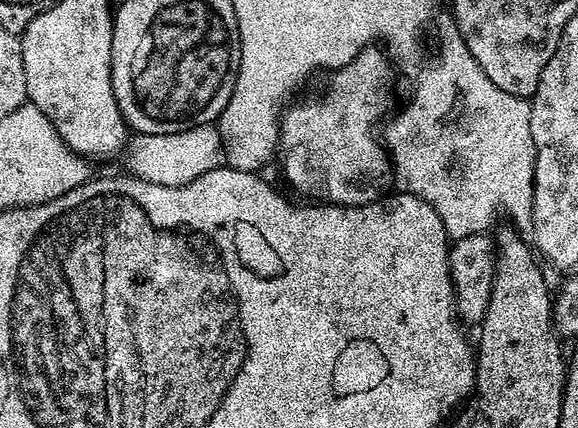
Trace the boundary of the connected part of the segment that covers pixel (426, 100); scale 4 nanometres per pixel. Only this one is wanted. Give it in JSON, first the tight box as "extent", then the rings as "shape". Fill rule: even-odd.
{"extent":[382,25,536,241],"shape":[[[448,25],[440,31],[440,52],[436,55],[436,64],[428,67],[416,79],[416,88],[412,91],[412,100],[383,124],[382,142],[388,148],[388,154],[392,160],[392,174],[397,188],[405,195],[416,195],[422,201],[426,201],[442,217],[444,228],[449,240],[455,241],[466,237],[469,233],[484,233],[489,230],[488,226],[496,219],[499,211],[505,211],[512,215],[511,222],[522,226],[522,234],[525,240],[531,241],[534,237],[534,221],[532,220],[532,198],[534,197],[534,171],[532,164],[536,150],[534,149],[534,137],[530,137],[530,109],[531,102],[522,97],[514,97],[514,93],[502,93],[502,89],[492,86],[492,82],[485,79],[482,73],[482,65],[474,61],[474,57],[468,54],[462,37],[456,32],[455,26]]]}

